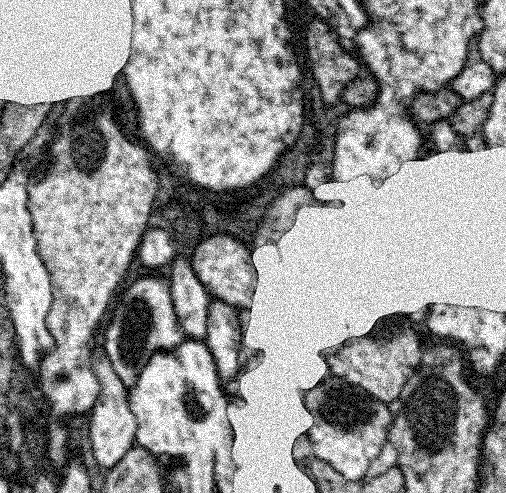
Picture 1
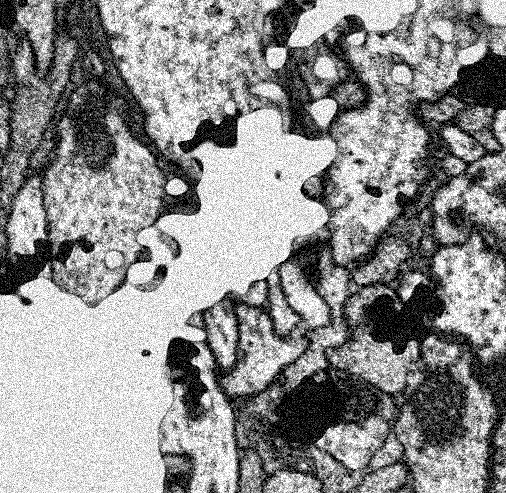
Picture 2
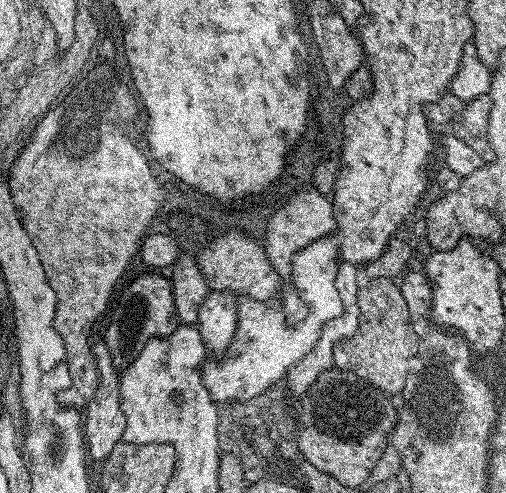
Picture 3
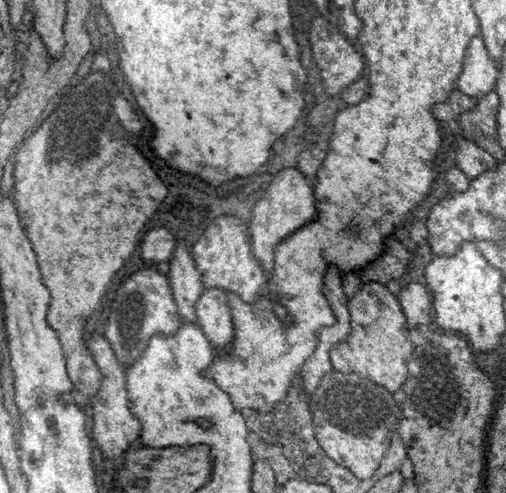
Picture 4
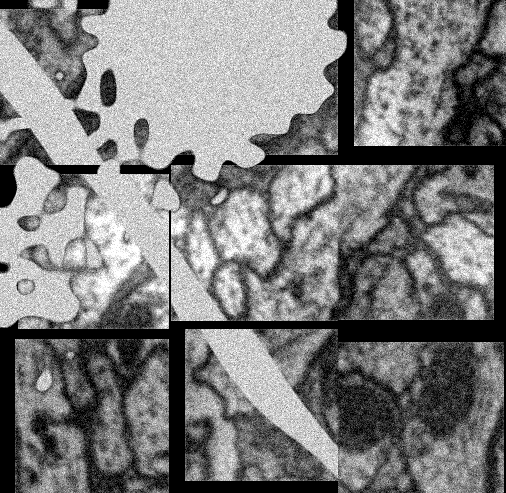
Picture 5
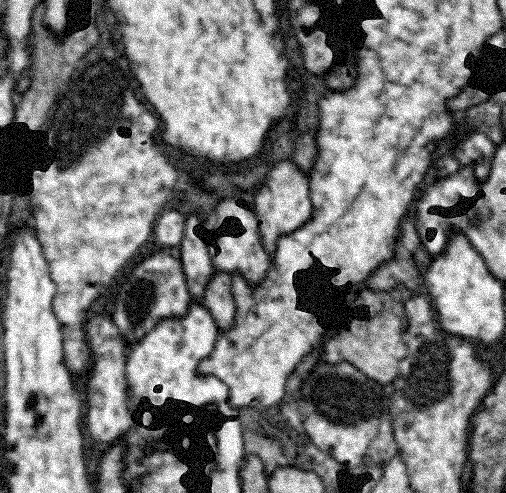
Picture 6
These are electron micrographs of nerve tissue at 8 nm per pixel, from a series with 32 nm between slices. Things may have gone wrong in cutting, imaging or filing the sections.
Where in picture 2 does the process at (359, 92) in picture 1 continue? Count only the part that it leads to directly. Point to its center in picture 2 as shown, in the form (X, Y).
(349, 96)

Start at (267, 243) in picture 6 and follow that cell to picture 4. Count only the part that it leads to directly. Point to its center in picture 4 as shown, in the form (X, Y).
(287, 204)

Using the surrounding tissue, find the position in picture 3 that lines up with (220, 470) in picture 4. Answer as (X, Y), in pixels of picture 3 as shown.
(187, 464)

